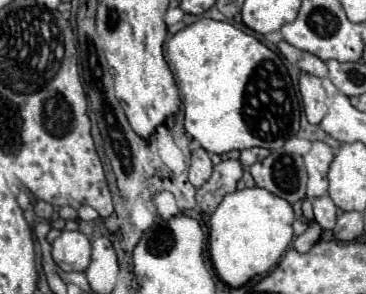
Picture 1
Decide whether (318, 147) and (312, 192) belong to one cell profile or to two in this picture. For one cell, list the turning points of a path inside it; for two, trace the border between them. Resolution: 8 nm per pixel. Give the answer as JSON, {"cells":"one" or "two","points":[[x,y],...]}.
{"cells":"one","points":[[313,170]]}

